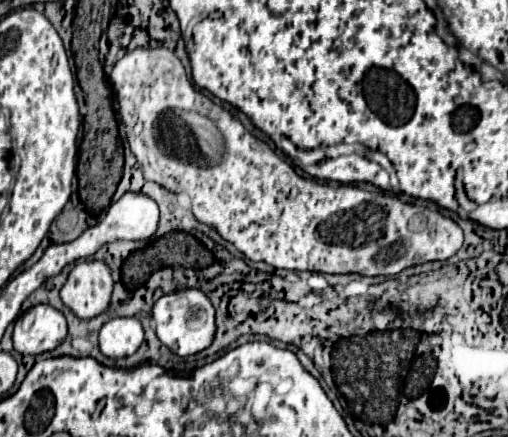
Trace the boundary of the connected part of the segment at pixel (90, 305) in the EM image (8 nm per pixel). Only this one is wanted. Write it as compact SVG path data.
M82 260L72 268L60 296L64 306L68 306L78 318L92 320L108 310L112 286L114 280L104 262Z

